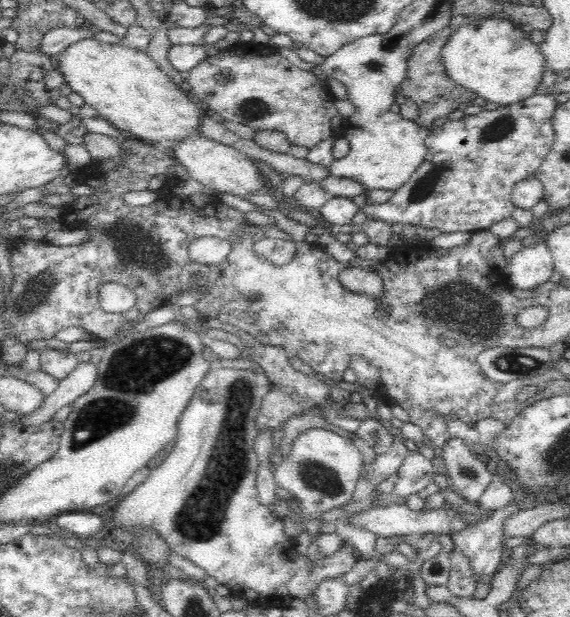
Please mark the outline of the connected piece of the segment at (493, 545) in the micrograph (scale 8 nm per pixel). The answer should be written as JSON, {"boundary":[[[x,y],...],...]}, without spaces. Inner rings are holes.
{"boundary":[[[514,500],[512,504],[508,504],[507,507],[492,511],[492,516],[485,521],[479,523],[468,524],[466,528],[460,530],[460,532],[454,532],[451,535],[453,540],[453,550],[462,554],[466,560],[469,561],[474,579],[476,579],[476,585],[484,582],[484,584],[491,584],[494,575],[498,573],[502,564],[502,526],[504,526],[504,518],[508,518],[508,515],[515,512],[518,500]]]}

